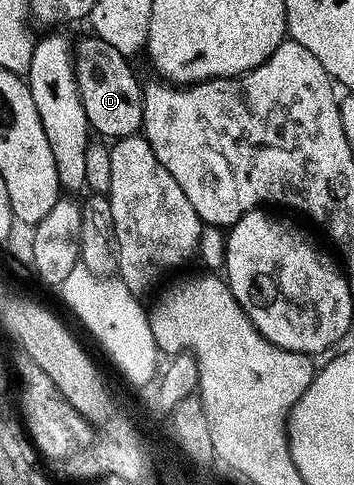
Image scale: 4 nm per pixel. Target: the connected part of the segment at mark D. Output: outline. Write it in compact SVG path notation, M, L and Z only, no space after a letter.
M88 36L83 38L73 50L75 60L75 79L79 85L79 94L83 97L85 104L85 116L88 127L99 134L104 134L104 139L118 140L130 138L140 133L143 125L143 86L135 79L135 74L131 71L128 55L117 52L113 44L105 44L105 40Z

